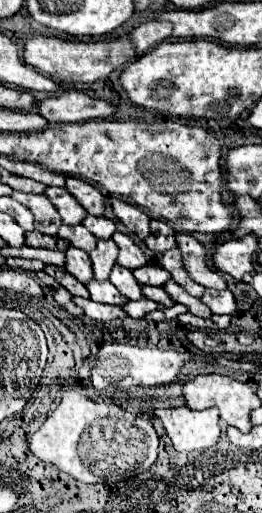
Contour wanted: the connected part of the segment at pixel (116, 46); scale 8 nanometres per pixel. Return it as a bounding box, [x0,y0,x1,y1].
[23,20,171,84]

